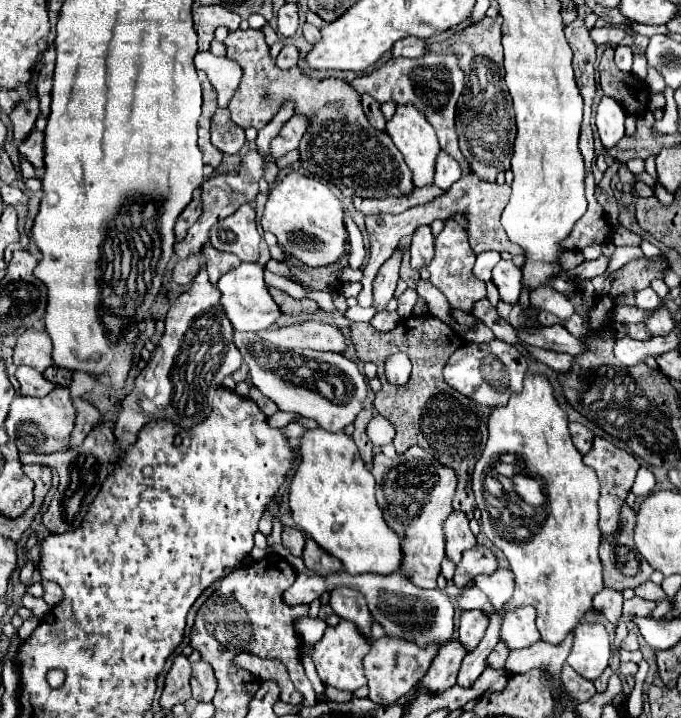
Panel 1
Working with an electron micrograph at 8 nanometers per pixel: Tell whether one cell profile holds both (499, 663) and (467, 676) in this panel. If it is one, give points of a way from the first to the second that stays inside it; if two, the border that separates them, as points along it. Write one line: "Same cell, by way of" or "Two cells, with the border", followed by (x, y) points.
Two cells, with the border (488, 668), (487, 657), (489, 656), (489, 653), (491, 653), (491, 651), (495, 648), (495, 645), (497, 645), (497, 643), (500, 643), (501, 641)

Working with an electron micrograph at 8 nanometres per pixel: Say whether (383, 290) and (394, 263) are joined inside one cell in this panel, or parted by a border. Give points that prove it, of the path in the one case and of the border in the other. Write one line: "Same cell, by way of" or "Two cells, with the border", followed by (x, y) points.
Same cell, by way of (389, 277)

